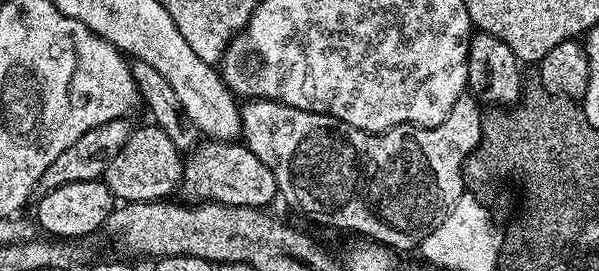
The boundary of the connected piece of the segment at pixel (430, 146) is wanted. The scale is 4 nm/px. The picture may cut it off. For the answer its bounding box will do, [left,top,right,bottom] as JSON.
[240,93,484,245]

